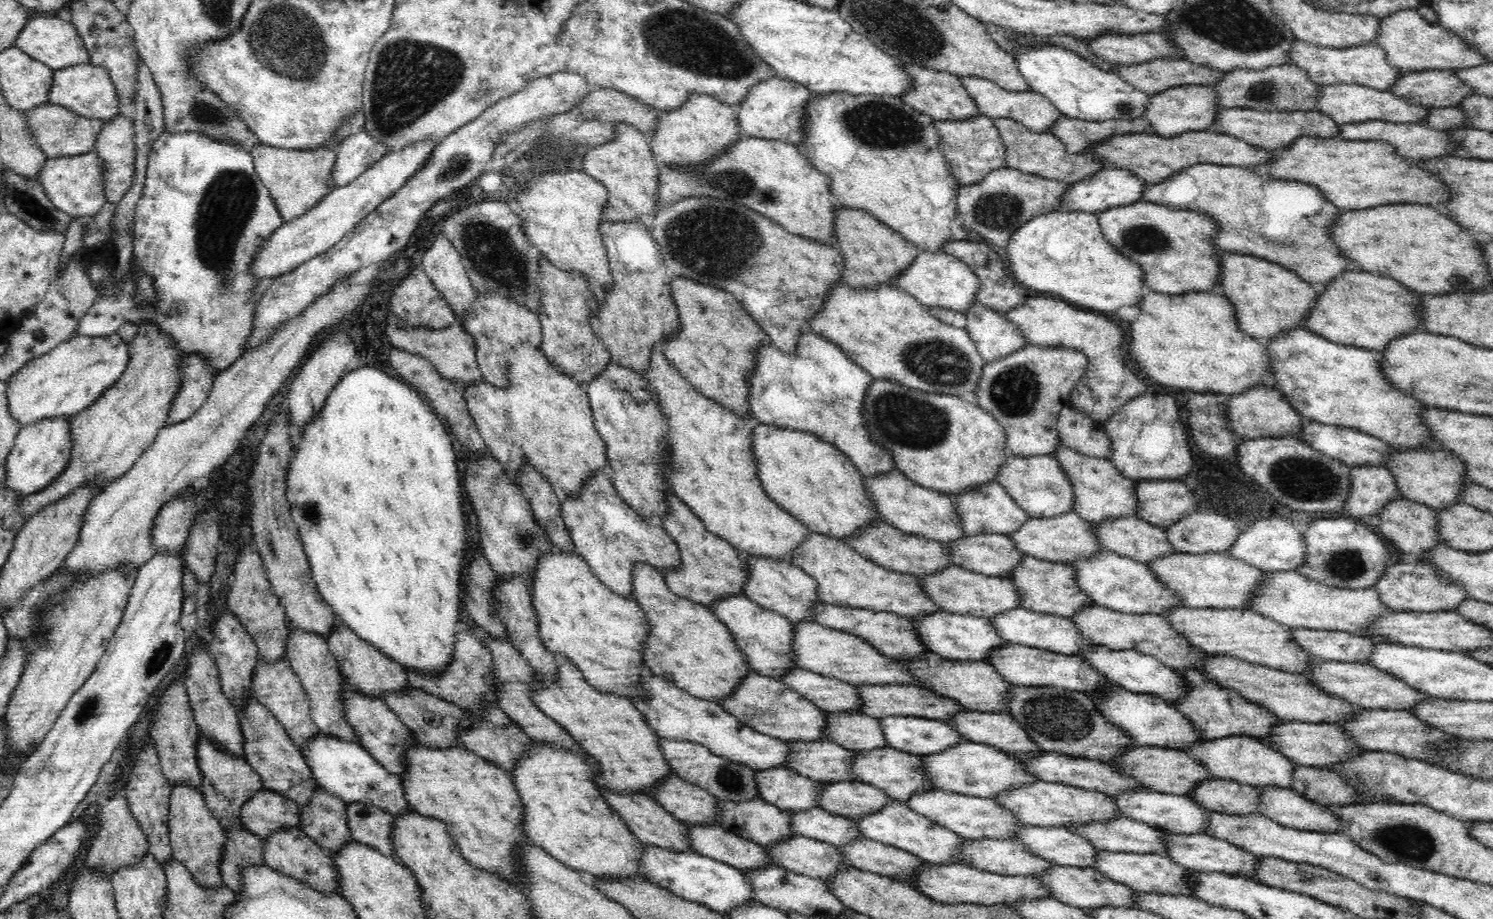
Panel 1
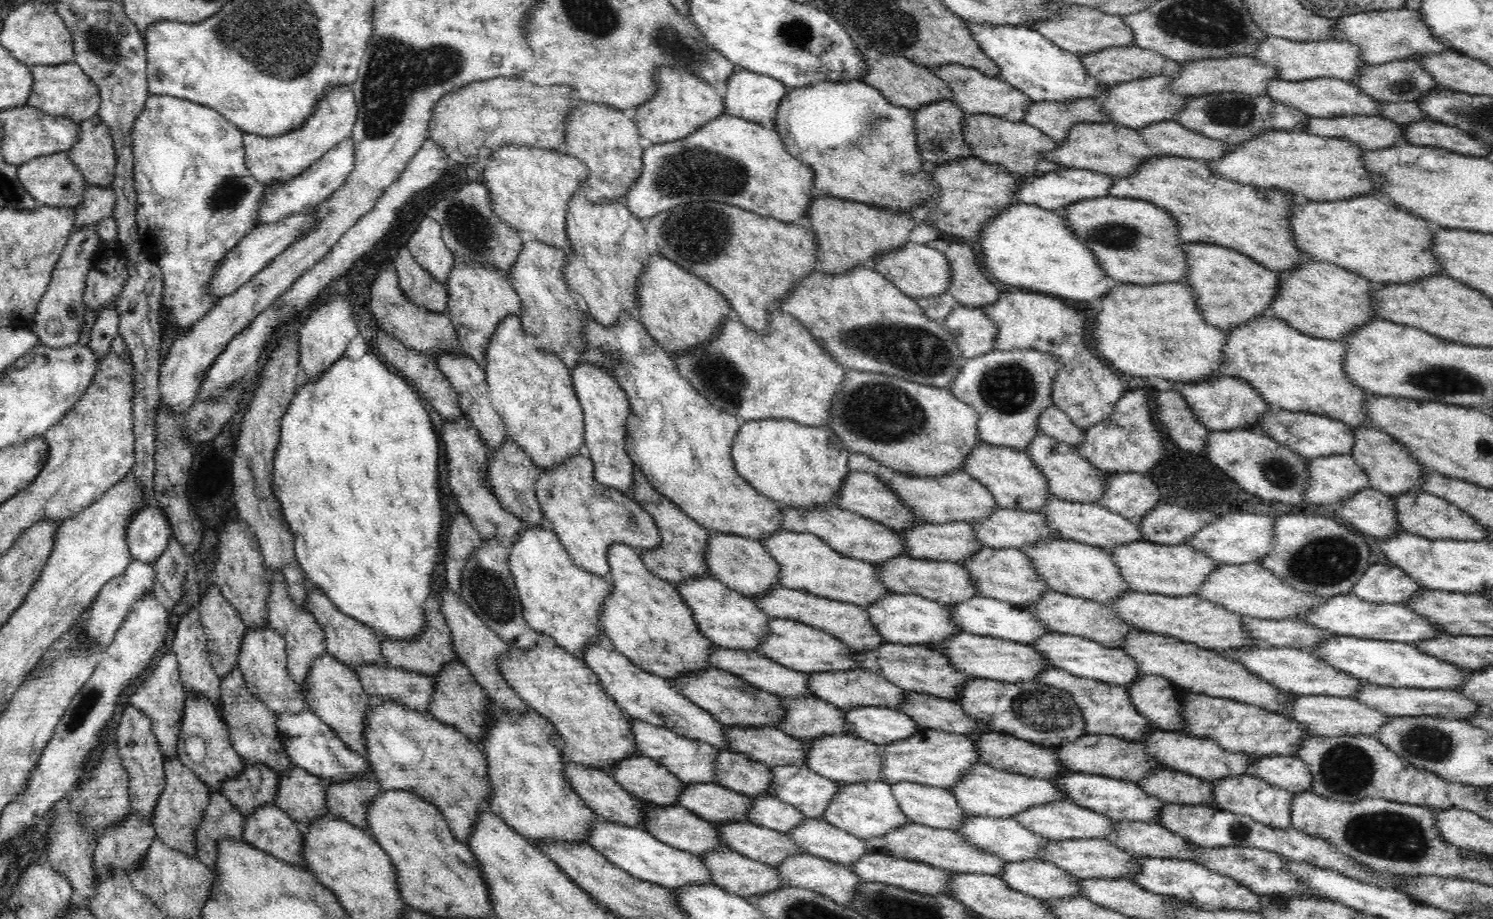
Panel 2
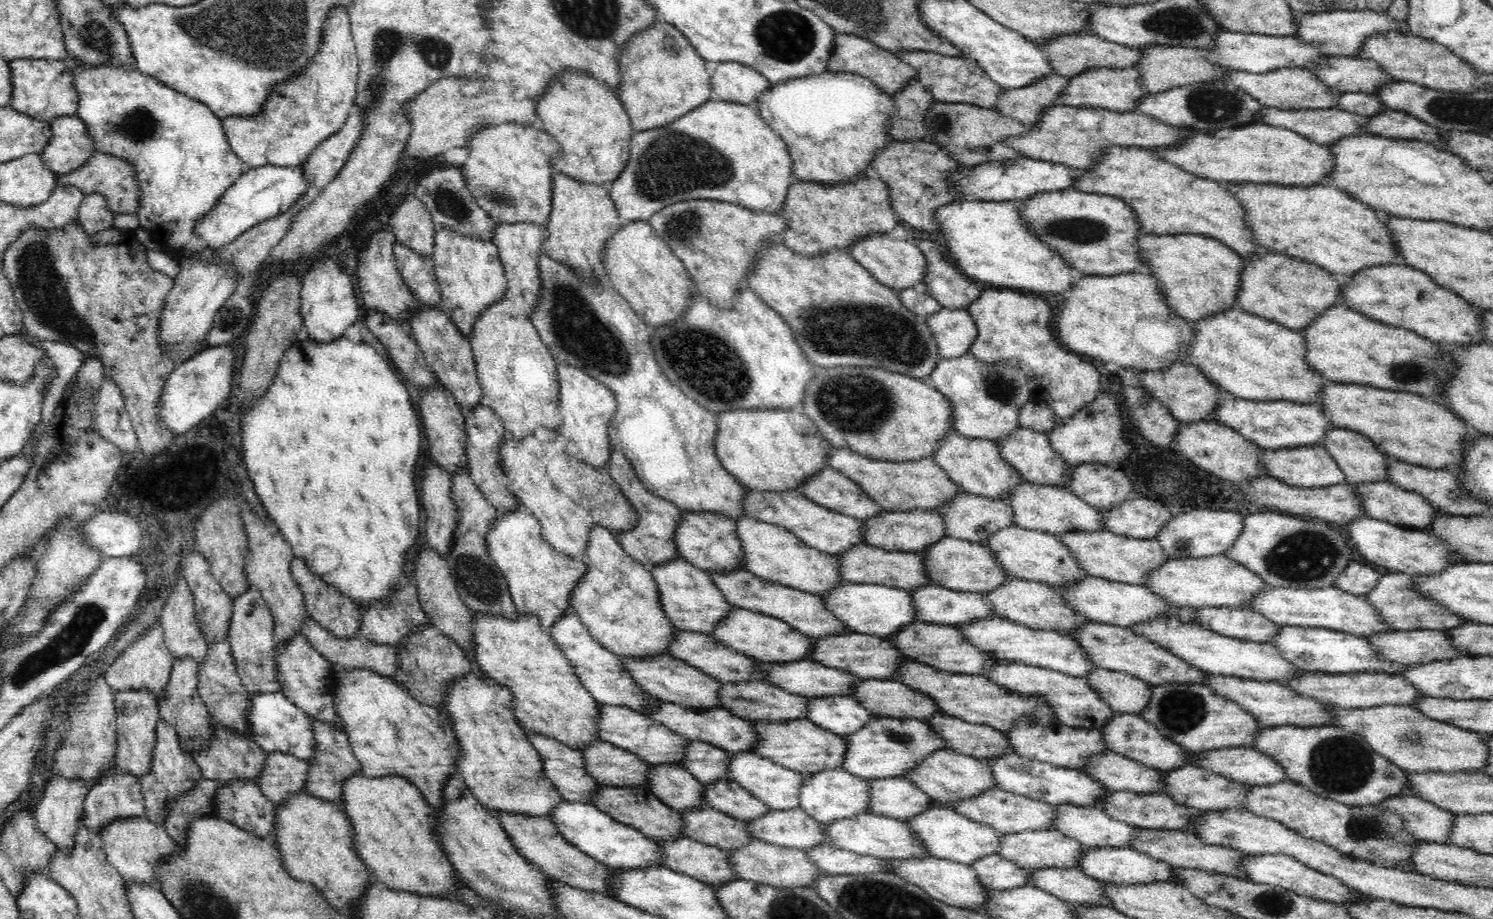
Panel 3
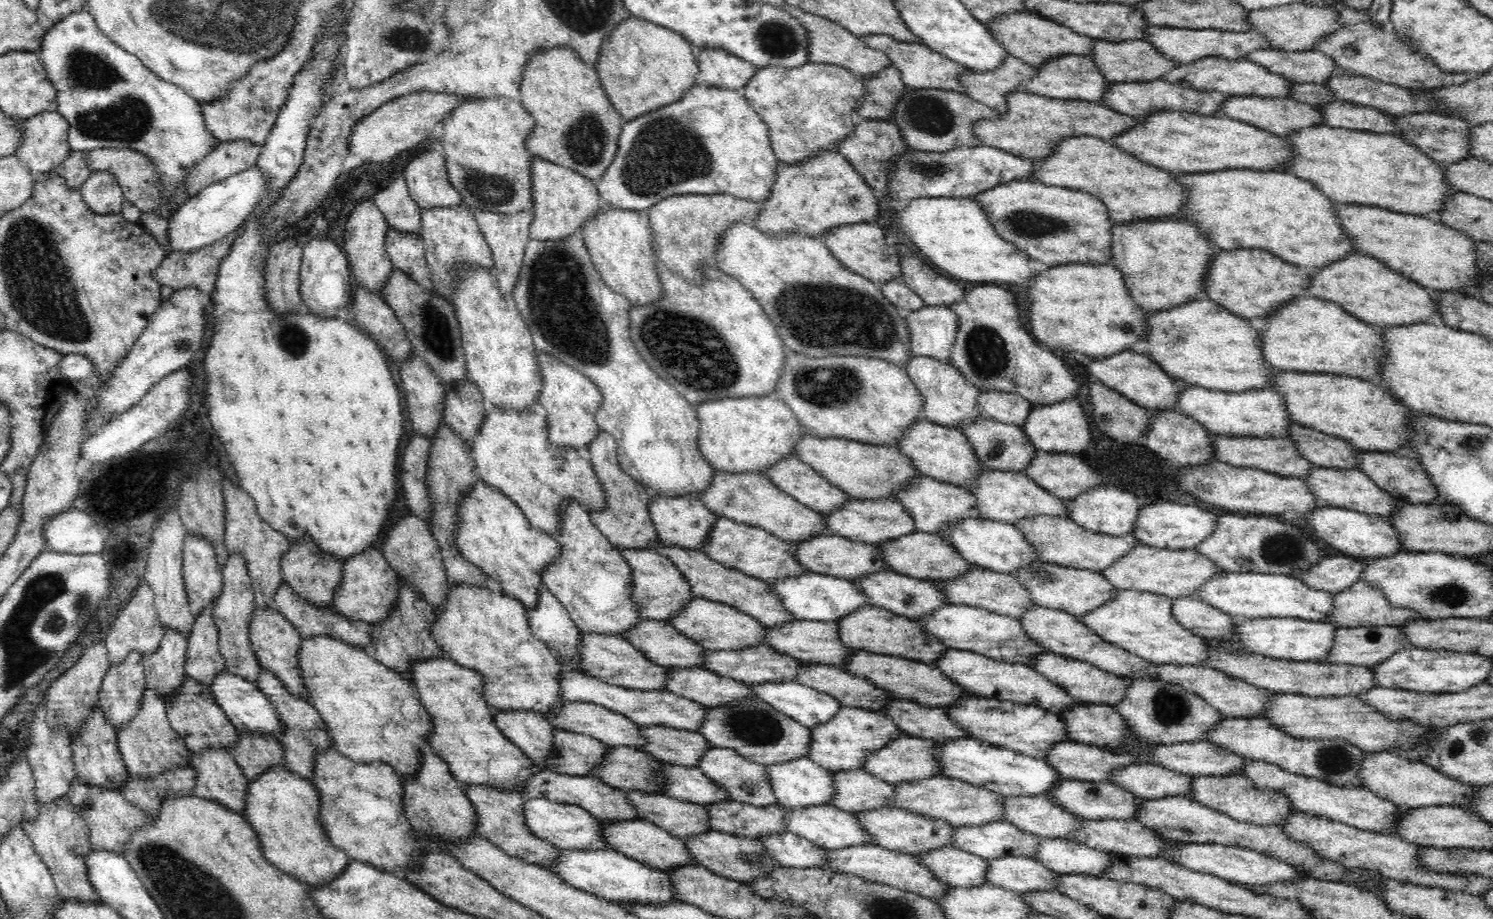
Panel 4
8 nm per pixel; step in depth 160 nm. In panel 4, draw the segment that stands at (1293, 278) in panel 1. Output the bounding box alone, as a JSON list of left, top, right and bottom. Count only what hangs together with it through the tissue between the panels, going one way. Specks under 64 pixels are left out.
[1110,217,1220,313]

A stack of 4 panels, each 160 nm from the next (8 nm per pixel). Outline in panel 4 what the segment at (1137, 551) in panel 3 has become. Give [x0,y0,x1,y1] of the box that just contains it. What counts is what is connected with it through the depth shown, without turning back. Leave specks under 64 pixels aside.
[1012,516,1139,573]

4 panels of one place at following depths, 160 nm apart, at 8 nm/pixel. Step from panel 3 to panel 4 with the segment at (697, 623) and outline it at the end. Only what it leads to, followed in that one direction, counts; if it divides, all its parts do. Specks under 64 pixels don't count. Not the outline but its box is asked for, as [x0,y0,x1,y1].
[619,549,695,621]

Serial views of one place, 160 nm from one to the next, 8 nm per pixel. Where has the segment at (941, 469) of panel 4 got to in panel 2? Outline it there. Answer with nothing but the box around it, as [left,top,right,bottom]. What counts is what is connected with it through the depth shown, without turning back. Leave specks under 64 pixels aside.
[962,441,1052,512]

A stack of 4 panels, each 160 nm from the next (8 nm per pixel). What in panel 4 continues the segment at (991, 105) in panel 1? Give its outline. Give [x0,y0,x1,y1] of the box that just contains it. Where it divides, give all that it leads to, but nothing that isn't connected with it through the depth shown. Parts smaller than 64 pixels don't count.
[861,34,967,94]

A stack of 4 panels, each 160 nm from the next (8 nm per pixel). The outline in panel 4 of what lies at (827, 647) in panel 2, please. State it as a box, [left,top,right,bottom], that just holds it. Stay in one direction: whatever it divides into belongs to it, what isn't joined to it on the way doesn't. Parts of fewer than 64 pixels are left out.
[668,597,768,650]

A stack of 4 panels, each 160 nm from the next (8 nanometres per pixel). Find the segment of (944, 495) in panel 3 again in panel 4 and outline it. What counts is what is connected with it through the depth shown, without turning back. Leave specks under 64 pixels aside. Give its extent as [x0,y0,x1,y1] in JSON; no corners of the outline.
[795,434,924,499]

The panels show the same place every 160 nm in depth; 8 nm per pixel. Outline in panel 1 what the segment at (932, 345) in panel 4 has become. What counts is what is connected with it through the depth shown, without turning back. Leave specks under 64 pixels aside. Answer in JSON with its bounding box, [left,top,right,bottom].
[965,303,1028,362]

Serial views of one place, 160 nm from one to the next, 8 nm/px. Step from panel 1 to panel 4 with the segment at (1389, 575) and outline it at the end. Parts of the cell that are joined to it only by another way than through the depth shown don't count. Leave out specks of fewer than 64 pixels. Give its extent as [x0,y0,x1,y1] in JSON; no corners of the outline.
[1299,556,1363,593]

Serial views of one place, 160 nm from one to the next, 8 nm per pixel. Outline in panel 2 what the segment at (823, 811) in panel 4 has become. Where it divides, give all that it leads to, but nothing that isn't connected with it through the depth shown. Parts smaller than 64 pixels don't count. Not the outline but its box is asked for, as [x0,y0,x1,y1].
[866,821,1006,876]

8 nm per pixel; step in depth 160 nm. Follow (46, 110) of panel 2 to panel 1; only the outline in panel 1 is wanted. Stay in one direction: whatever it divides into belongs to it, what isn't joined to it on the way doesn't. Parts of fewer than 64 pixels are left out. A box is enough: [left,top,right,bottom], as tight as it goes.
[49,62,119,119]

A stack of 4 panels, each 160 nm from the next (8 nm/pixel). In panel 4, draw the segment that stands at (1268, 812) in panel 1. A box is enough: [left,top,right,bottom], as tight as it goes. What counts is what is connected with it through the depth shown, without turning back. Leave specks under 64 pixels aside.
[1109,763,1192,799]

